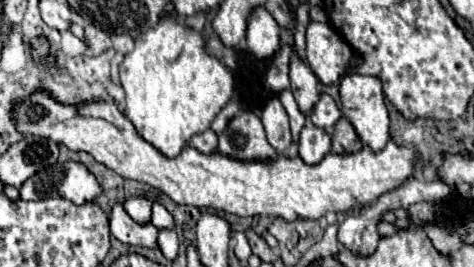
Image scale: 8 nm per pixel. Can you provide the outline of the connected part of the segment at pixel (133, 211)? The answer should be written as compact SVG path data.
M128 198L124 202L124 210L138 224L148 224L152 216L152 202L148 198Z

